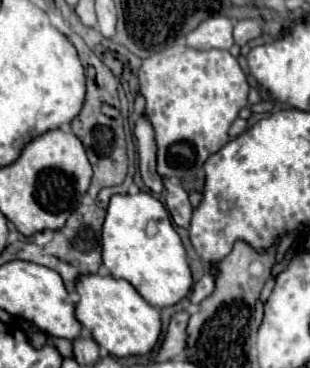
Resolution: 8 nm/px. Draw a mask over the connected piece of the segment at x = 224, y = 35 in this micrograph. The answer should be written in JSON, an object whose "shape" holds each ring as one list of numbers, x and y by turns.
{"shape":[[208,17,186,35,186,45,192,49,230,49,232,21,228,17]]}

